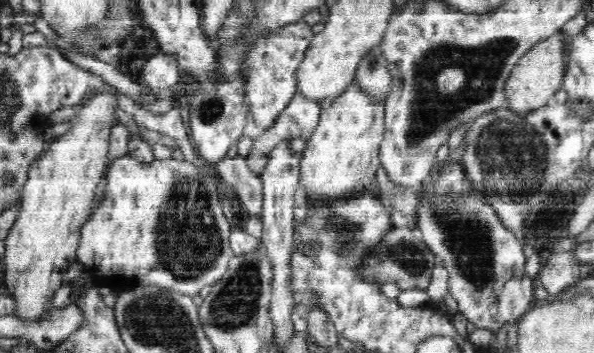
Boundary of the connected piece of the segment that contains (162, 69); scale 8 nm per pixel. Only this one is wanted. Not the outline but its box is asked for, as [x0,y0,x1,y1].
[142,54,184,91]

